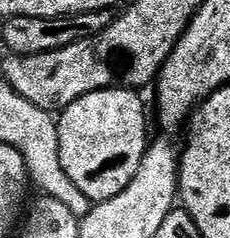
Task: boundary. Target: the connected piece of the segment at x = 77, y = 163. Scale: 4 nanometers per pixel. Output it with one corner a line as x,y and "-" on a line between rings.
100,89
60,110
57,130
61,166
67,171
67,179
71,179
91,203
119,195
119,191
135,179
135,171
139,171
139,163
143,163
151,134
145,130
145,105
141,96
136,89

